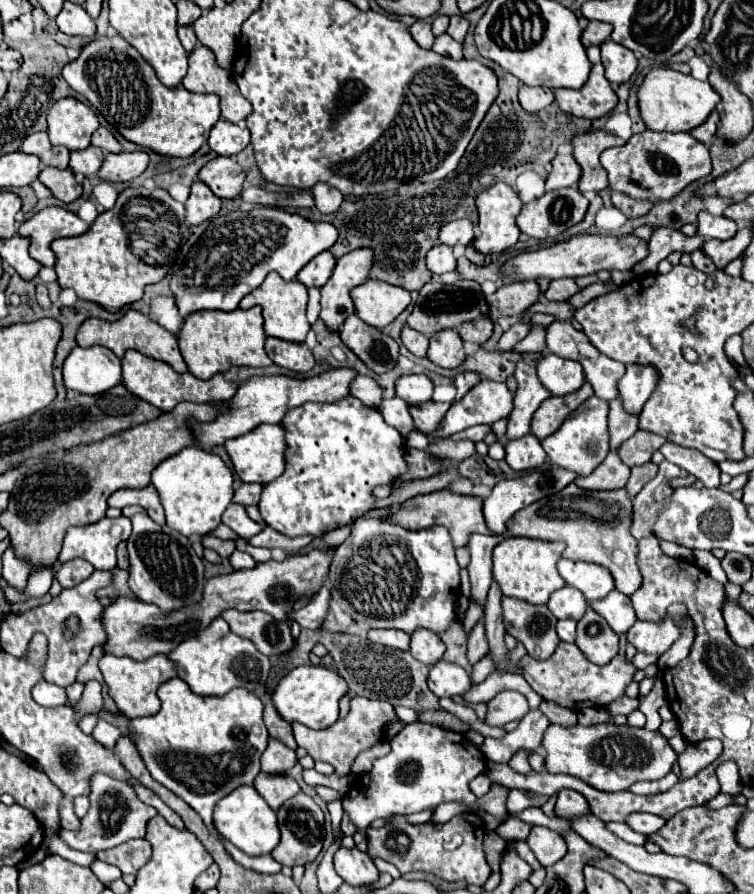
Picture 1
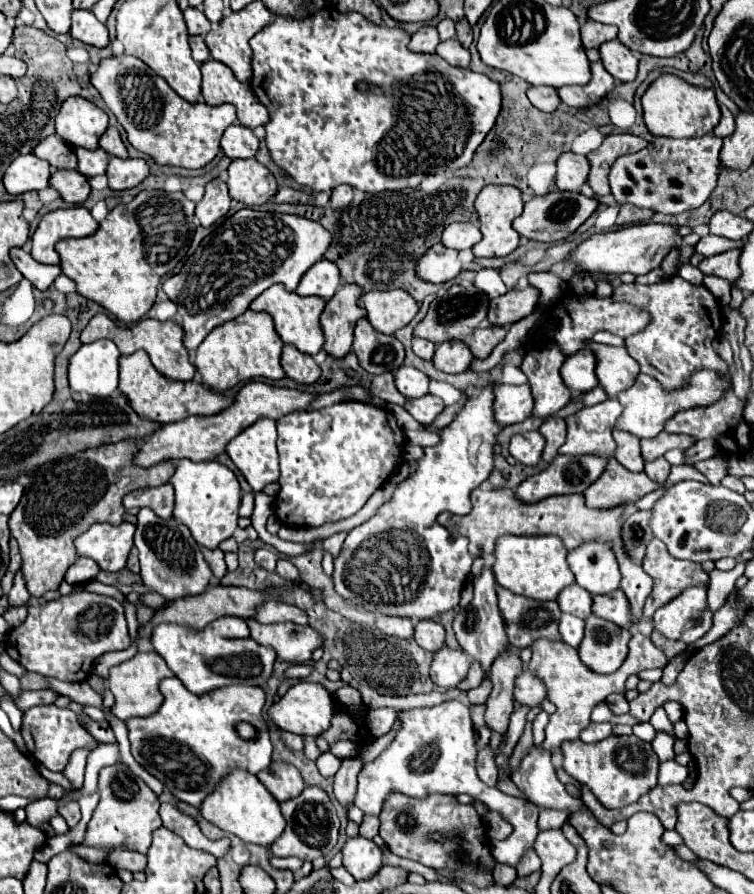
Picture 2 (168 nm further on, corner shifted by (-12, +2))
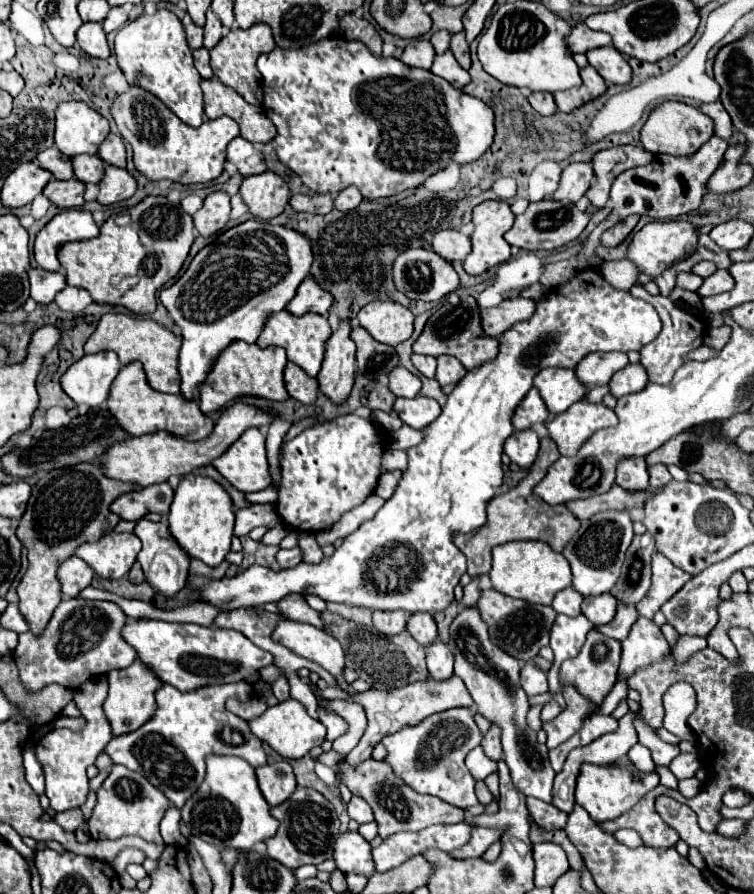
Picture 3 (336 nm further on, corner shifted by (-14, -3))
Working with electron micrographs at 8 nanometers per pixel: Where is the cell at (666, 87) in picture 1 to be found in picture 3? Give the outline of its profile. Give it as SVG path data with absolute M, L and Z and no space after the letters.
M664 102L656 106L650 112L650 118L646 120L642 132L640 132L640 142L646 150L654 154L674 154L674 156L688 156L698 150L700 144L704 144L708 138L714 136L714 122L708 118L702 110L696 106L684 104L684 102Z

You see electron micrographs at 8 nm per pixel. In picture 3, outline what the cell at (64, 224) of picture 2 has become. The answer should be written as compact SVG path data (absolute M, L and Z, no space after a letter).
M62 210L38 232L34 242L34 258L40 268L60 272L62 266L56 258L60 246L72 240L90 240L94 236L98 236L98 226L92 218L92 212Z

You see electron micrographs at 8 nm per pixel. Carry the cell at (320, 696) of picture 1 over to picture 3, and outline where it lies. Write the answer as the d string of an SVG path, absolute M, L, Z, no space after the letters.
M294 698L268 708L262 716L250 720L248 724L250 724L250 730L260 740L268 742L278 754L282 754L286 758L302 758L302 756L308 754L310 748L320 746L324 742L324 738L326 738L326 726L320 720L312 718L308 714L308 710L304 708L304 704L294 700Z

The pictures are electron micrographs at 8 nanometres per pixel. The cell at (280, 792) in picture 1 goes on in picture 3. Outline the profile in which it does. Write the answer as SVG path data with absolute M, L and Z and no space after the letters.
M288 760L256 768L256 776L258 776L258 786L270 806L286 802L298 786L294 770Z

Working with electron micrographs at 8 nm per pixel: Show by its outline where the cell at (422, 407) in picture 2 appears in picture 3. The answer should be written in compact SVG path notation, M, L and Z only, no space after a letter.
M416 396L412 400L408 398L398 398L394 402L394 410L400 416L400 420L414 430L424 430L430 426L440 416L440 404L434 398L426 396Z

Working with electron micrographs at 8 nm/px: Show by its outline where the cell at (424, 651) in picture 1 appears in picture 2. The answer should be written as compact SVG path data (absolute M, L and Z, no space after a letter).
M434 619L418 621L414 627L414 641L426 651L438 651L444 647L444 627Z

